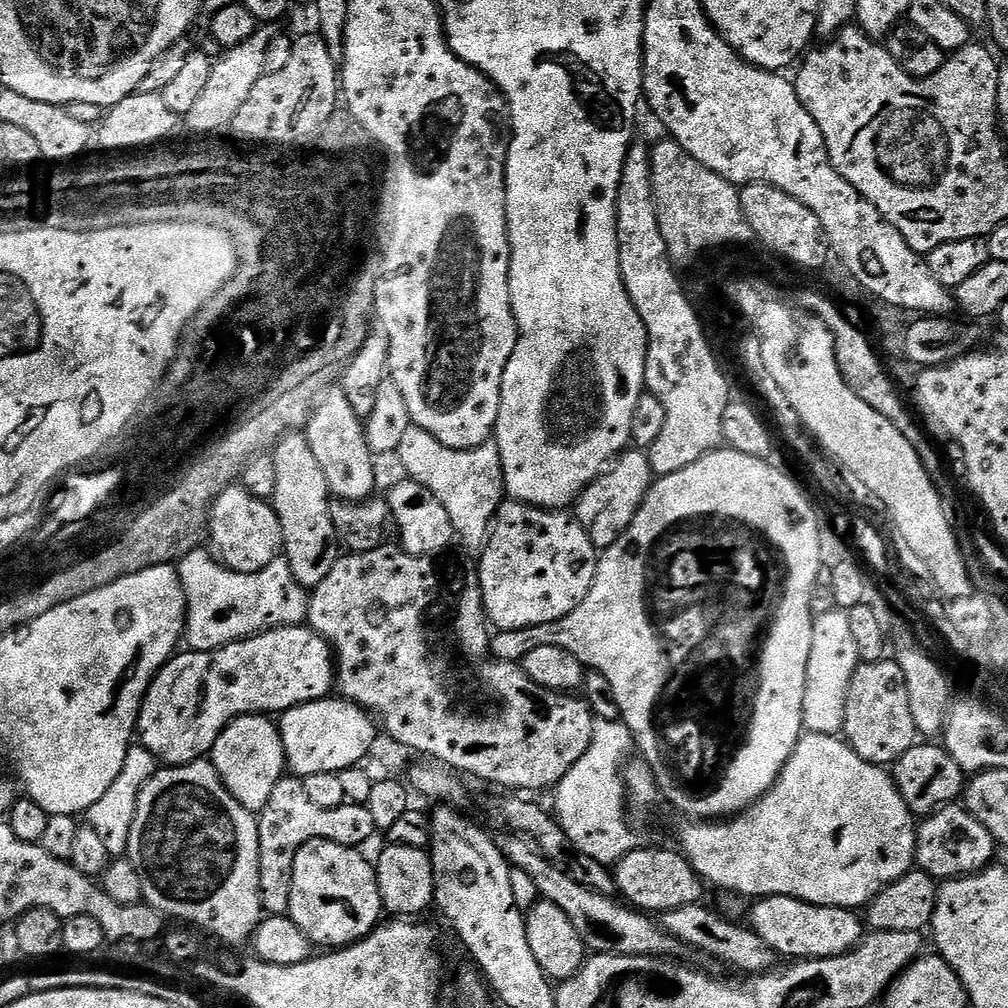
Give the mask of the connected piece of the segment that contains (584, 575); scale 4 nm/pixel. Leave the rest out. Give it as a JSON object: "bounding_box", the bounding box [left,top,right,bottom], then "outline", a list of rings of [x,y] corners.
{"bounding_box":[478,502,598,632],"outline":[[[505,502],[501,504],[499,510],[496,511],[496,519],[492,522],[492,530],[488,533],[488,543],[484,545],[480,556],[480,568],[478,567],[478,575],[480,578],[480,589],[482,590],[482,598],[484,599],[484,615],[490,621],[493,629],[501,632],[521,632],[524,628],[543,628],[553,624],[561,623],[566,614],[570,614],[580,605],[586,598],[586,594],[590,594],[590,586],[596,577],[596,565],[598,563],[598,550],[590,542],[590,538],[584,532],[579,524],[568,520],[564,514],[555,514],[550,510],[529,510],[525,504],[515,502]]]}

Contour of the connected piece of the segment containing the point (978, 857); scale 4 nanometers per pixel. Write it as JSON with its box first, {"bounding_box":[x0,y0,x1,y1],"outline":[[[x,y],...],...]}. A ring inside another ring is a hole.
{"bounding_box":[915,802,998,882],"outline":[[[956,802],[947,804],[931,816],[921,819],[916,829],[915,867],[937,882],[959,880],[962,876],[972,876],[976,872],[983,872],[993,863],[992,855],[995,852],[998,852],[996,839],[982,826],[982,822],[978,822],[978,818],[971,816],[967,808]]]}

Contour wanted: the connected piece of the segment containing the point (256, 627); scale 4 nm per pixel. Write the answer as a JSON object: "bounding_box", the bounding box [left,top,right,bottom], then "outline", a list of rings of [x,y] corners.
{"bounding_box":[179,550,308,652],"outline":[[[197,550],[179,561],[186,605],[186,644],[194,652],[213,652],[270,628],[303,625],[308,619],[308,596],[292,576],[287,559],[278,558],[260,572],[231,572],[208,550]]]}

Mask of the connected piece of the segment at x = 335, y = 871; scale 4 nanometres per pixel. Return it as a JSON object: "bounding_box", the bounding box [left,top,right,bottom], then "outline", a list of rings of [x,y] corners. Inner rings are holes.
{"bounding_box":[287,840,384,950],"outline":[[[311,840],[310,842],[306,842],[306,846],[302,846],[298,850],[298,854],[294,858],[294,874],[292,875],[292,885],[290,886],[290,906],[288,907],[287,915],[291,916],[292,921],[302,930],[302,934],[308,936],[313,945],[320,946],[320,944],[325,944],[323,947],[328,950],[343,948],[349,944],[356,943],[357,940],[364,939],[365,936],[369,936],[381,923],[384,903],[378,890],[376,870],[373,861],[371,859],[368,861],[362,853],[363,851],[355,848],[347,848],[345,844],[335,844],[329,840]]]}

